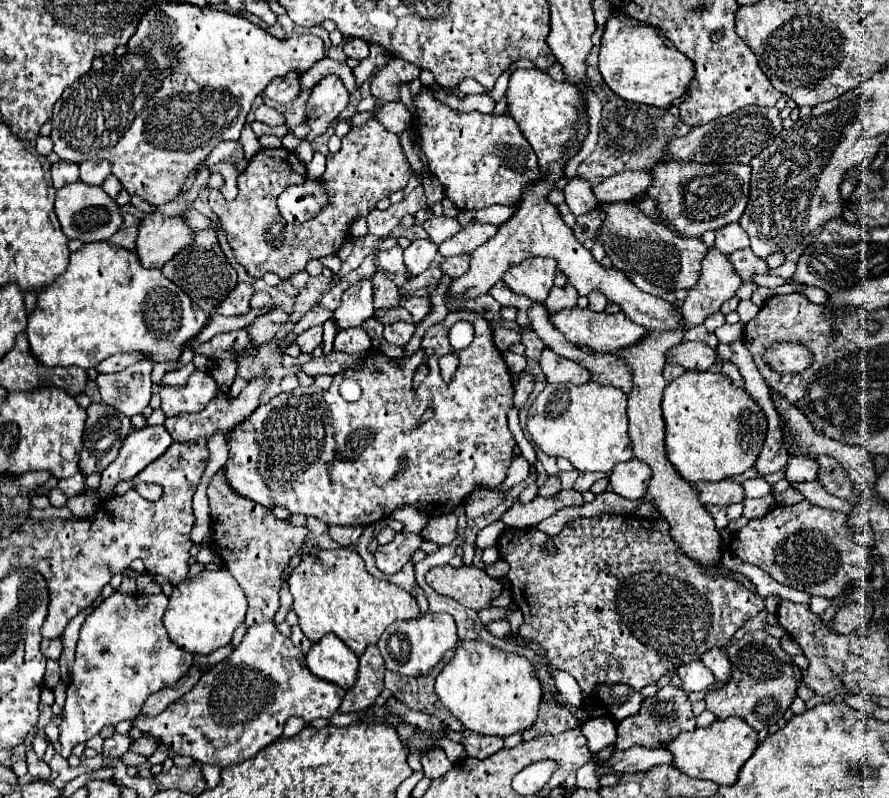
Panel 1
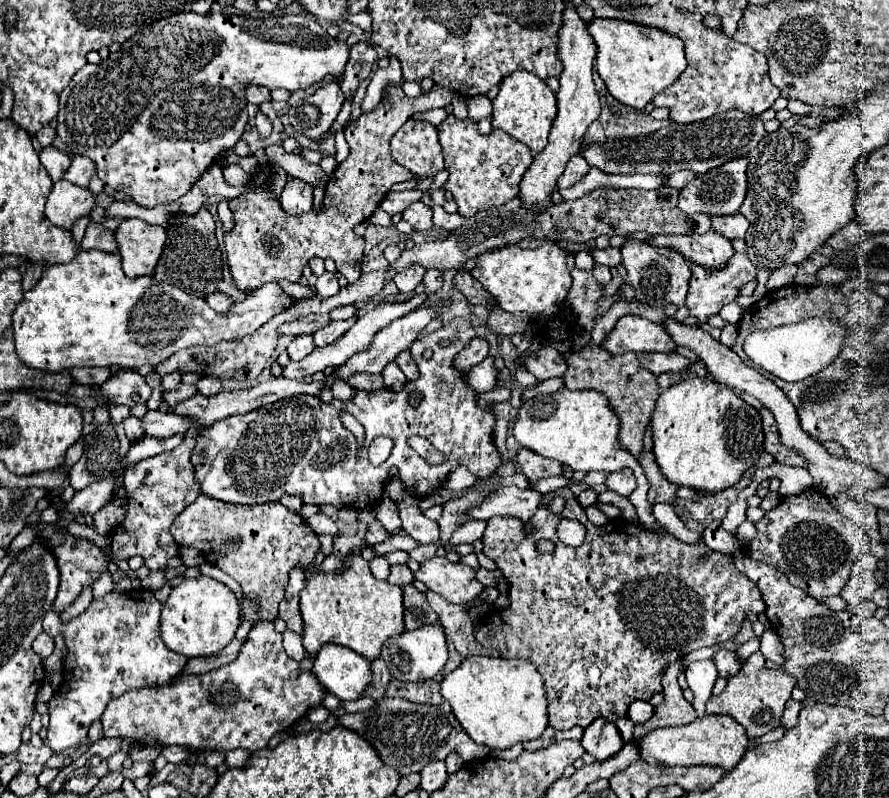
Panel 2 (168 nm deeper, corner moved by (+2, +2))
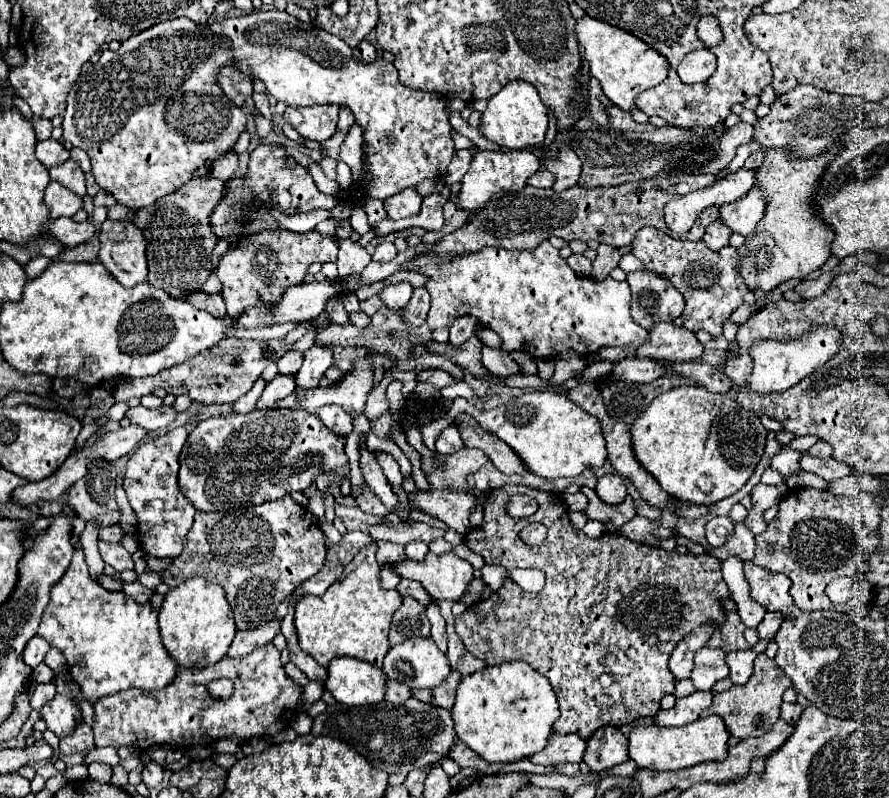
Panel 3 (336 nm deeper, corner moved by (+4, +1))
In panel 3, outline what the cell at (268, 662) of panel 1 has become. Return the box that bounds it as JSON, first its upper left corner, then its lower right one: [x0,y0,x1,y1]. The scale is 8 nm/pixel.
[95,644,303,750]

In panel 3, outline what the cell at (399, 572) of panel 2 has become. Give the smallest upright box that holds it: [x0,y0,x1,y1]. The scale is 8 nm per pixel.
[397,578,431,604]

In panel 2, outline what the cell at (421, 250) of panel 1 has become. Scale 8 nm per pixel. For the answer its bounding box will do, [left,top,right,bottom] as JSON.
[393,265,425,293]

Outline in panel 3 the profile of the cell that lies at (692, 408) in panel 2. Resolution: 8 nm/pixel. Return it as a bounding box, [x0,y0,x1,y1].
[633,384,767,506]

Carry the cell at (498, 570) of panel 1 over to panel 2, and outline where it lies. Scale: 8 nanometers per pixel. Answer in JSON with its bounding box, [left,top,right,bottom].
[475,569,501,587]

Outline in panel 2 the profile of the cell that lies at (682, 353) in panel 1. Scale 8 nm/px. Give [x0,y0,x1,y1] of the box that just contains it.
[637,351,689,375]

